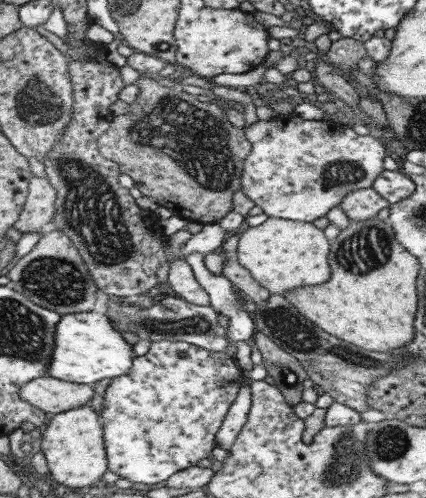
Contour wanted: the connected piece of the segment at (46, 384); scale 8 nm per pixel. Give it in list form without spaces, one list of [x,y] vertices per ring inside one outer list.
[[[37,377],[18,388],[19,398],[43,412],[57,414],[89,402],[90,385]]]

